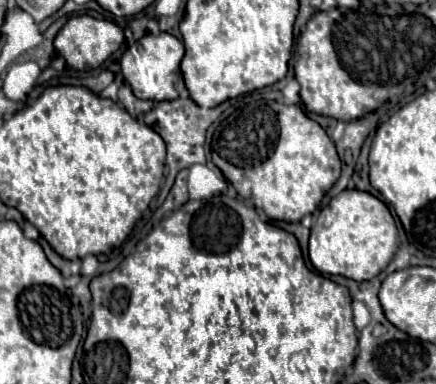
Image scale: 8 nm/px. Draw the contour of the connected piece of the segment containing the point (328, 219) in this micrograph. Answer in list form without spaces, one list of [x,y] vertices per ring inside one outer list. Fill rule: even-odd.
[[[343,190],[319,212],[311,228],[309,260],[321,274],[341,274],[363,282],[383,272],[399,246],[398,229],[389,208],[369,192]]]

